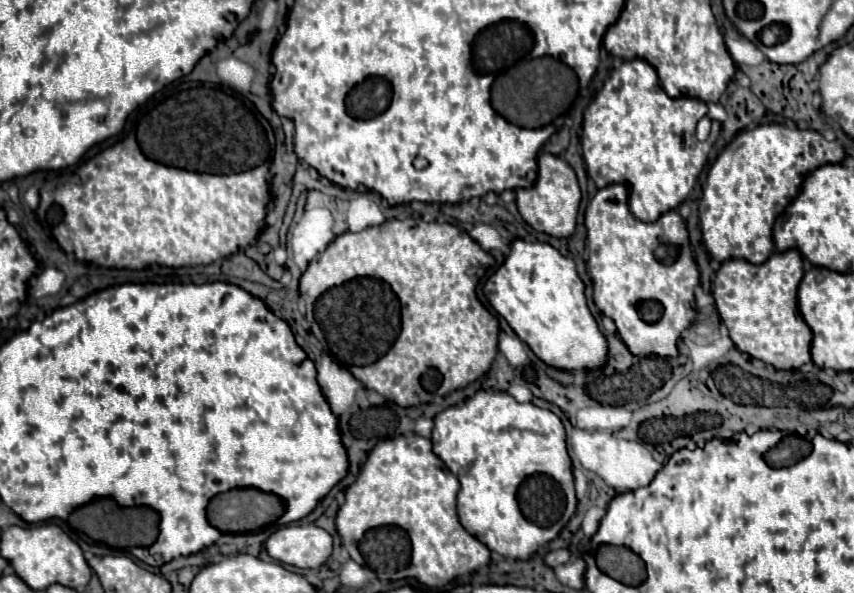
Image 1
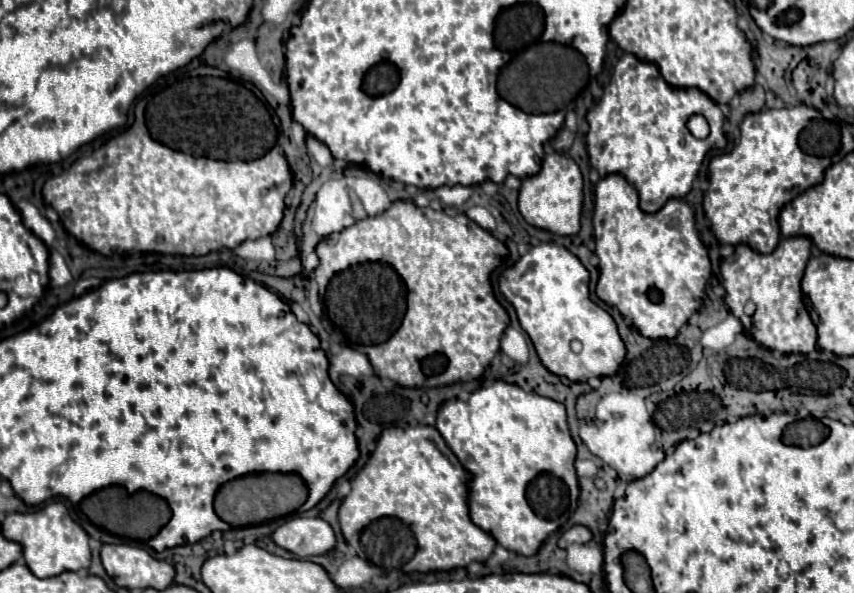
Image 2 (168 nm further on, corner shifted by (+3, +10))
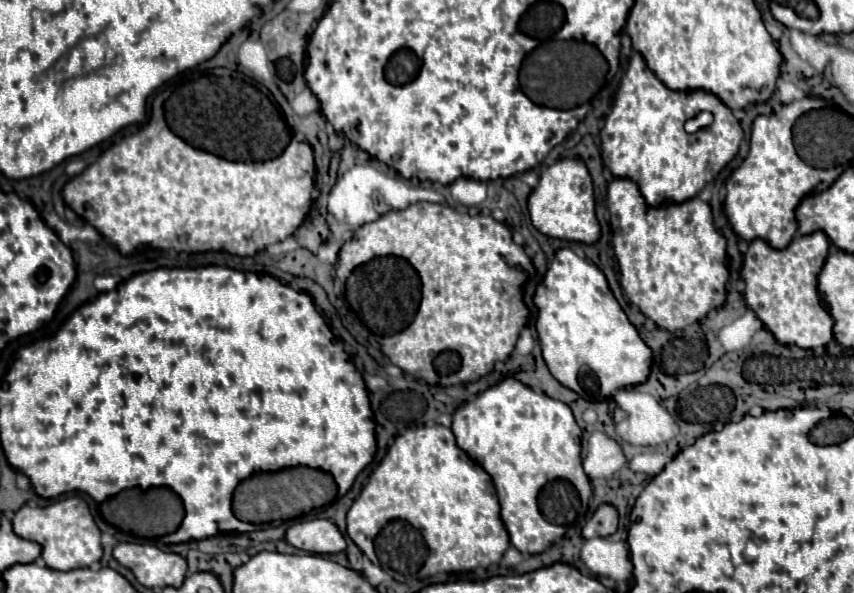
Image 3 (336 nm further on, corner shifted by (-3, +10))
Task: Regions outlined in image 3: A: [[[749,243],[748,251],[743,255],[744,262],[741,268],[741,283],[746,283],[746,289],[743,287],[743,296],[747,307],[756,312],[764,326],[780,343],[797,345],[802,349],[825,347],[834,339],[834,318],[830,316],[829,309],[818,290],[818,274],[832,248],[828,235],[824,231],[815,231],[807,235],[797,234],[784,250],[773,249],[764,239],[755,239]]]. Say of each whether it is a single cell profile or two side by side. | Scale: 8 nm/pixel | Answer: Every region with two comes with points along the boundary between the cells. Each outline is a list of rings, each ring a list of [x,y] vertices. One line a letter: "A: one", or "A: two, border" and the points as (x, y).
A: one

